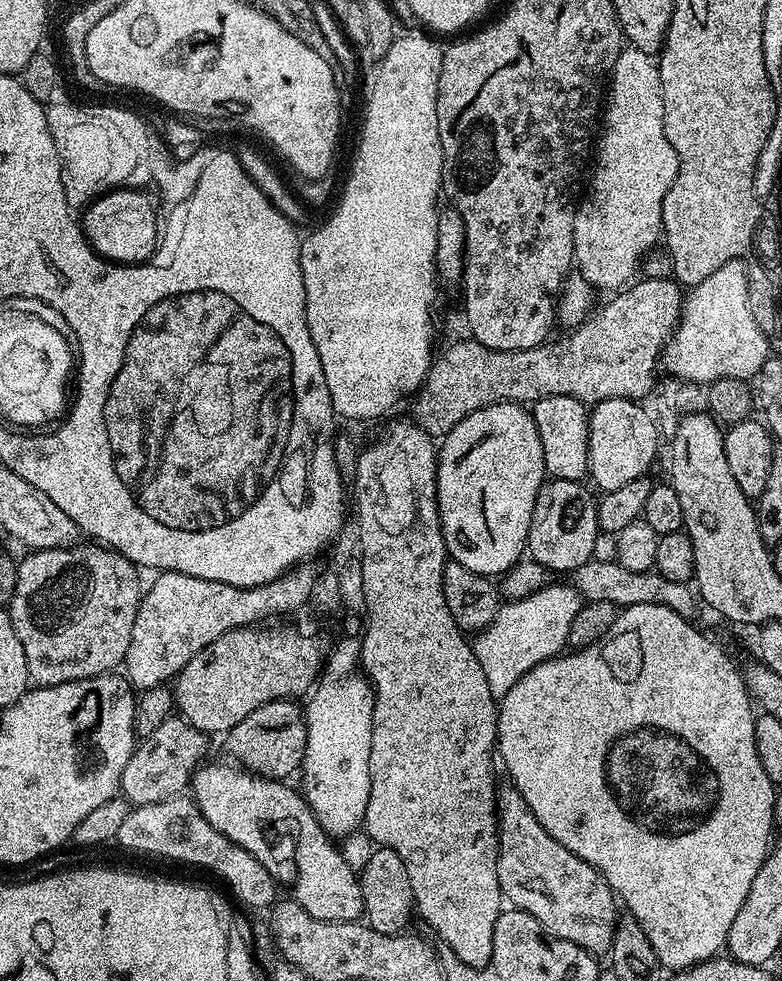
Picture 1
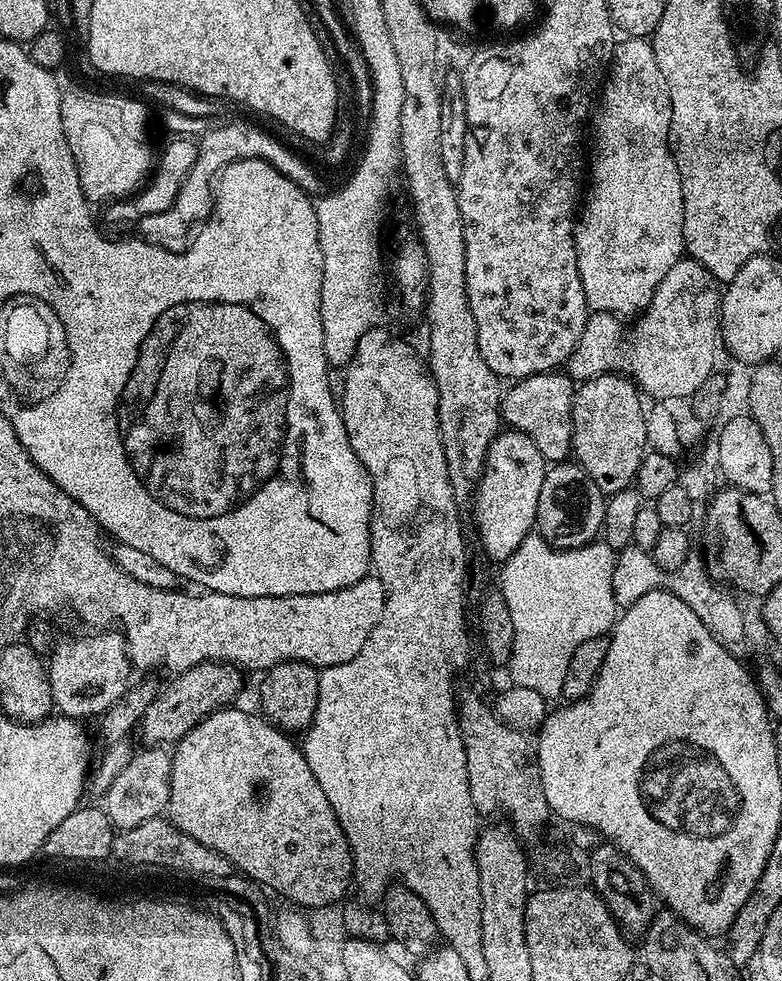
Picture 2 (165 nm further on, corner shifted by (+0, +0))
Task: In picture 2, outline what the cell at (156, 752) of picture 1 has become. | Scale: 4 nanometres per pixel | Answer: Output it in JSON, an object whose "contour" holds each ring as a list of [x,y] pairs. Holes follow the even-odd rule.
{"contour":[[[144,746],[141,749],[124,765],[118,778],[114,778],[102,800],[102,807],[116,830],[133,828],[147,820],[157,819],[168,806],[173,753],[164,746]]]}

